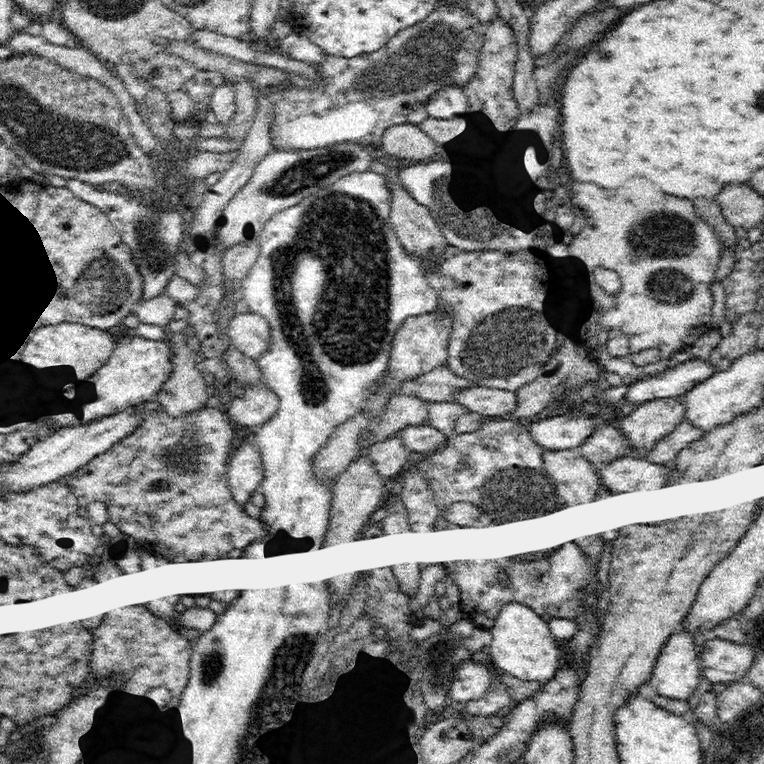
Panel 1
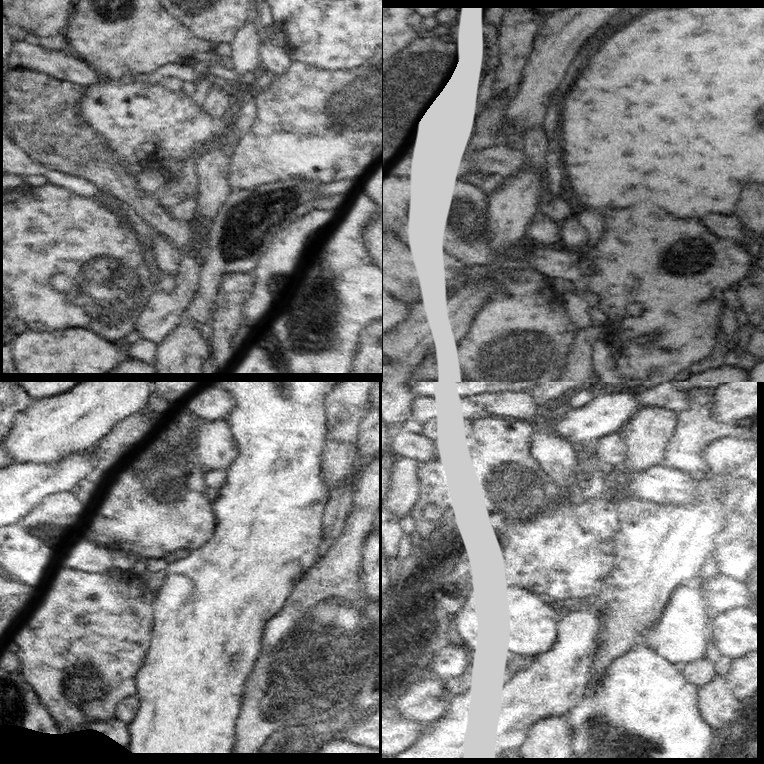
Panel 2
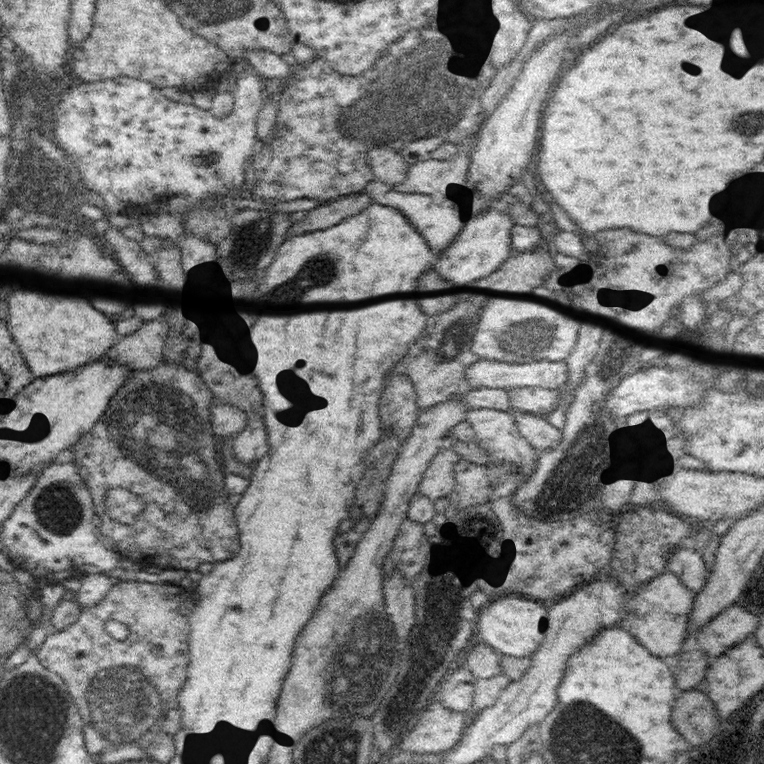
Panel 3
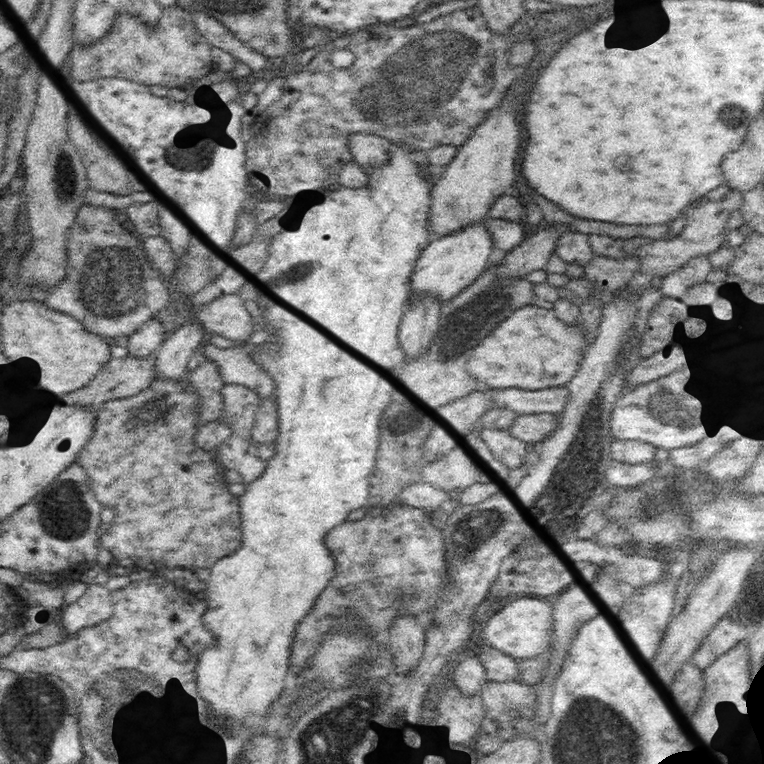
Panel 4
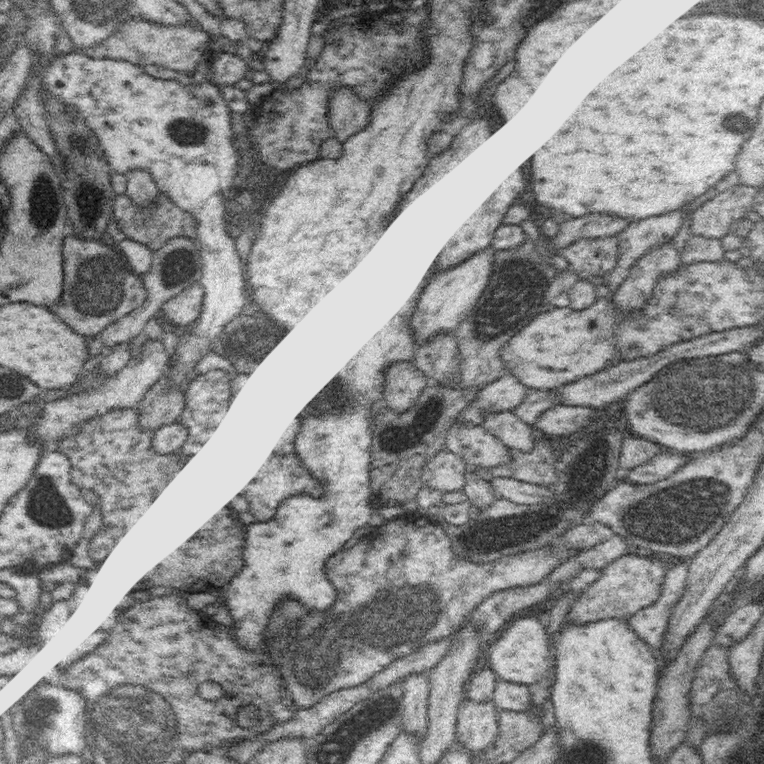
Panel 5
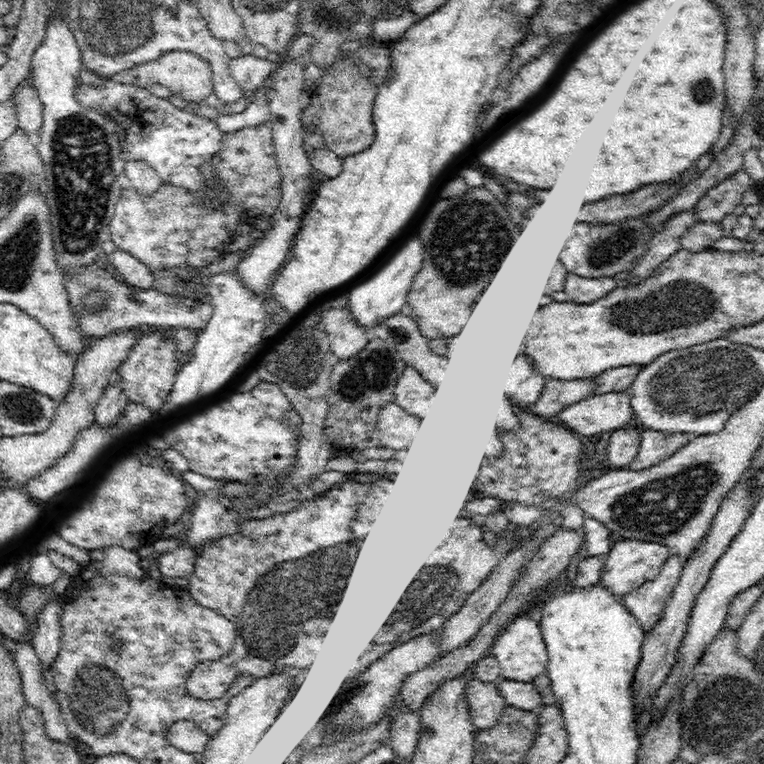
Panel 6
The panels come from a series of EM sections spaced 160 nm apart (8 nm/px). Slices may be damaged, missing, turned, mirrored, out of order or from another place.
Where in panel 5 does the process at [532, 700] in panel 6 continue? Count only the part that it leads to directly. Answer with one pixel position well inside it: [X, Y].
[508, 696]

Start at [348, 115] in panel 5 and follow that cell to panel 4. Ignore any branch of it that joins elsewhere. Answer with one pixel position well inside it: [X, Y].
[369, 150]

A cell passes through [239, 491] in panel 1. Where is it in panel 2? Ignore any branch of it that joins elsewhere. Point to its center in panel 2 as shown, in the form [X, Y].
[217, 445]

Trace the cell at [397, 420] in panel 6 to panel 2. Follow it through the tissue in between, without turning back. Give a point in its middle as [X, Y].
[402, 493]

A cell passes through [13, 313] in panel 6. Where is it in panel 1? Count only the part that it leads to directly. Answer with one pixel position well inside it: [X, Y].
[64, 355]

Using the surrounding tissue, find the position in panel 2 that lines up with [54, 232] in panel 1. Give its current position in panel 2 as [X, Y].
[60, 235]

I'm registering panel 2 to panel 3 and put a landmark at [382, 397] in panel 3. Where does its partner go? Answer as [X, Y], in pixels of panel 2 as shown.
[352, 390]

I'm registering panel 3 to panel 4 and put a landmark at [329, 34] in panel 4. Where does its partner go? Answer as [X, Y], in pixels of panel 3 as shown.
[336, 39]

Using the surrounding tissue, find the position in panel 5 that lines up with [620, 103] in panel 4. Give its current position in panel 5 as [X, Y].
[639, 113]

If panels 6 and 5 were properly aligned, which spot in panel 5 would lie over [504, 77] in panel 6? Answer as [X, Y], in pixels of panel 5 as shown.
[486, 53]

